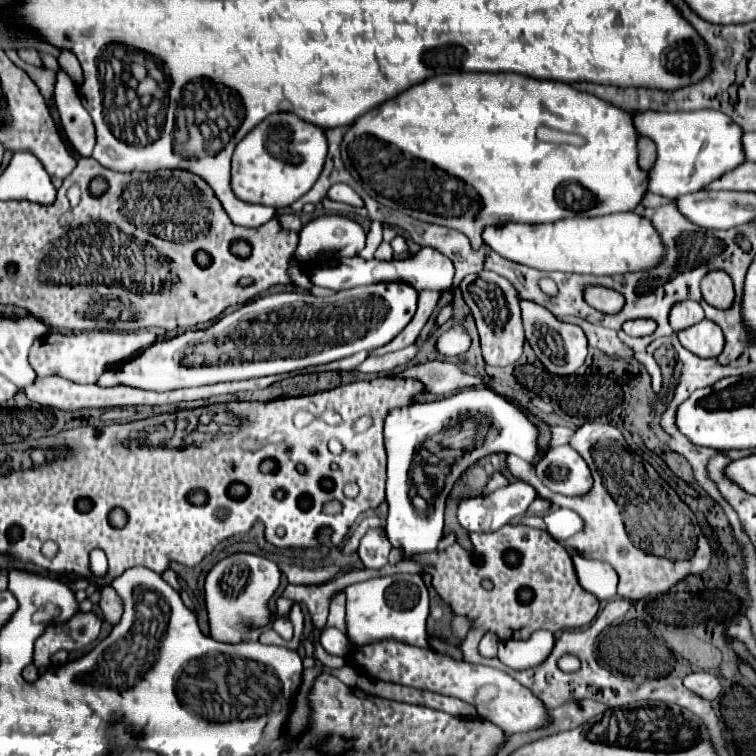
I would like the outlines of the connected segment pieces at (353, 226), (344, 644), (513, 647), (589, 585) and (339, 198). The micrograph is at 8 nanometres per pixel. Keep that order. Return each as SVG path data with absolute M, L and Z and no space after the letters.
M328 214L310 220L300 232L300 244L296 260L306 265L322 254L332 256L356 256L366 244L364 228L346 216Z
M324 628L320 632L320 644L324 646L326 652L336 654L336 656L346 656L350 652L350 642L344 632L338 628Z
M538 630L528 640L506 640L498 646L498 658L502 664L514 670L526 670L542 664L554 646L552 632Z
M577 553L572 555L572 561L578 582L586 592L594 594L598 600L610 600L616 596L618 576L608 562L584 558Z
M334 184L330 190L328 190L328 198L336 200L336 202L344 202L344 204L350 204L350 206L364 206L362 198L356 194L356 190L348 184Z

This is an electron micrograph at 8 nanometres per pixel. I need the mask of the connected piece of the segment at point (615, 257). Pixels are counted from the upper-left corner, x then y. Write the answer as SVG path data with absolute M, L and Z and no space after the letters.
M634 212L626 214L612 214L600 218L564 218L560 222L550 224L502 224L502 226L488 226L482 234L484 242L498 252L500 256L536 268L544 272L570 272L570 274L592 274L592 276L616 276L628 272L646 272L648 268L660 266L660 260L666 256L664 242L660 242L660 234L652 228L650 220L638 216Z

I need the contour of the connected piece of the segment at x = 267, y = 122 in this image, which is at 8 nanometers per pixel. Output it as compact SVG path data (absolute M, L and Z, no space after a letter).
M274 112L264 118L236 146L232 156L232 190L240 200L286 208L304 196L318 180L328 154L324 130L300 120L292 112Z

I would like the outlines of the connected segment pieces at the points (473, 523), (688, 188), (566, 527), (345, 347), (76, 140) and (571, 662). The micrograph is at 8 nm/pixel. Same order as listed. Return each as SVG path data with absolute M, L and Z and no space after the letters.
M518 480L488 496L462 500L458 506L458 522L468 532L494 532L524 514L536 496L538 492L532 484Z
M694 110L694 112L644 112L634 114L634 126L640 136L648 136L656 142L658 148L658 160L654 168L650 170L650 184L648 190L660 196L678 198L684 194L700 192L712 184L712 180L718 180L724 176L724 172L732 172L732 168L744 164L744 146L742 146L742 134L744 130L740 124L736 124L728 114L720 110Z
M556 510L548 516L544 516L544 522L548 526L550 536L556 540L564 540L564 538L568 538L568 534L576 534L576 532L580 532L580 528L584 528L584 522L572 510Z
M400 282L358 286L336 292L328 298L302 292L268 294L248 302L232 314L226 314L206 330L184 332L170 340L156 340L150 348L120 368L106 370L98 384L128 384L144 390L166 392L188 386L284 374L316 364L328 364L348 358L360 350L372 350L388 344L412 320L416 304L418 292L412 286Z
M62 68L58 70L54 100L56 100L56 108L58 108L60 122L68 142L74 146L74 150L80 156L90 156L96 144L94 124L78 98L72 78Z
M564 655L558 660L558 667L564 672L574 672L580 665L579 659L573 655Z

